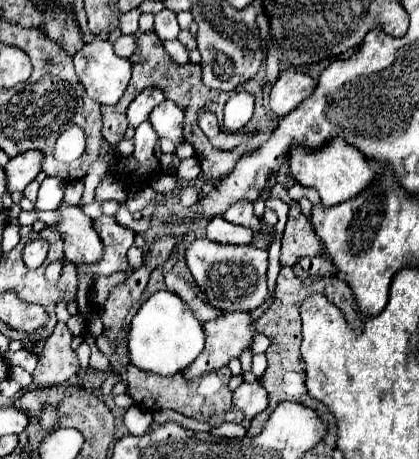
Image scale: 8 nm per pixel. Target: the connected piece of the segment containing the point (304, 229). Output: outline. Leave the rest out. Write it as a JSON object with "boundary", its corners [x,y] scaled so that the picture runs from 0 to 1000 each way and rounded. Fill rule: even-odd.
{"boundary":[[[709,440],[690,453],[690,479],[675,510],[675,540],[671,540],[671,575],[699,580],[714,571],[718,558],[757,558],[771,549],[737,479],[718,466]]]}

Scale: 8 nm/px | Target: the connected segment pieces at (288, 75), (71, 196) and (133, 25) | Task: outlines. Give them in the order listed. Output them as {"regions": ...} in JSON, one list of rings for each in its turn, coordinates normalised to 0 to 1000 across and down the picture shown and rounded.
{"regions":[[[[685,153],[666,166],[656,187],[647,192],[642,235],[656,257],[675,257],[695,240],[704,240],[742,200],[752,196],[752,174],[709,153]]],[[[193,392],[189,397],[169,397],[165,410],[160,410],[160,440],[189,444],[193,427],[198,427],[198,397]]],[[[327,17],[313,22],[313,26],[289,31],[289,39],[284,39],[284,61],[289,61],[289,70],[294,70],[294,74],[322,74],[322,70],[327,70],[332,35],[337,35],[337,26],[332,26]]]]}

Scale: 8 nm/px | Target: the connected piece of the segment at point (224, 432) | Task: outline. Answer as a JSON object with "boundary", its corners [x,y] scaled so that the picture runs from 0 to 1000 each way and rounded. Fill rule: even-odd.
{"boundary":[[[523,924],[513,932],[504,932],[508,950],[532,950],[532,954],[580,954],[585,950],[585,932],[575,924]]]}

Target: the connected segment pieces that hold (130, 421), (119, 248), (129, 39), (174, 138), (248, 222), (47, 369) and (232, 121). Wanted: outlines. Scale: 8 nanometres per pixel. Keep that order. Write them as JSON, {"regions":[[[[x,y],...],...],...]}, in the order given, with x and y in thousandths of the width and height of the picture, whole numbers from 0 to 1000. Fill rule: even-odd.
{"regions":[[[[313,885],[303,898],[298,898],[298,928],[303,928],[303,941],[317,946],[317,950],[341,950],[351,941],[351,932],[360,928],[365,919],[365,902],[337,885]]],[[[260,471],[227,475],[222,497],[246,527],[246,562],[224,575],[179,575],[184,606],[189,606],[184,662],[189,662],[189,680],[208,697],[227,693],[227,675],[208,662],[217,610],[227,601],[251,601],[279,588],[303,588],[308,584],[303,545],[317,536],[317,519],[322,519],[322,505],[313,497],[279,488],[279,479]]],[[[284,78],[270,105],[289,126],[308,126],[322,113],[322,78]]],[[[399,218],[370,231],[351,257],[379,301],[403,301],[418,318],[437,309],[437,244]]],[[[566,440],[566,444],[556,444],[556,449],[537,462],[532,475],[556,488],[599,497],[606,514],[621,505],[623,490],[618,486],[621,481],[609,475],[609,466],[604,466],[604,444]]],[[[136,706],[126,728],[107,741],[103,771],[93,776],[79,810],[79,832],[93,841],[136,841],[160,832],[191,806],[179,765],[169,763],[169,723],[160,706]]],[[[561,200],[542,227],[537,227],[537,279],[547,288],[575,283],[604,253],[604,231],[609,231],[609,205],[599,200]]]]}

